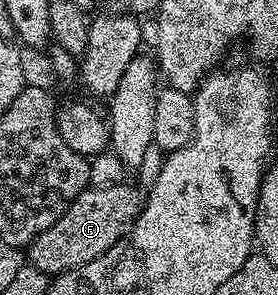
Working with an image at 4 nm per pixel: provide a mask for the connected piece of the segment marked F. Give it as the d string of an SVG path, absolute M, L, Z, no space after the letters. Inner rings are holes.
M127 182L115 183L109 187L89 186L69 205L66 213L46 229L27 248L26 259L42 273L55 277L72 271L75 267L102 257L118 240L123 239L132 222L140 214L142 195Z

